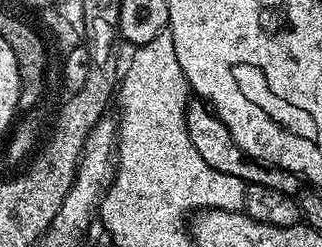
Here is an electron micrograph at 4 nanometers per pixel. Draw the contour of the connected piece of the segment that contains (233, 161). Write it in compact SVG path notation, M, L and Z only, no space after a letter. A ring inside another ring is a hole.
M189 101L186 112L186 130L190 136L190 144L198 151L198 156L210 164L210 168L218 168L218 172L226 172L226 176L238 176L245 184L266 184L266 188L275 188L278 192L286 192L293 196L302 190L302 179L294 172L281 170L279 166L270 166L266 162L259 162L252 158L230 136L226 124L203 101ZM301 186L301 187L300 187Z

